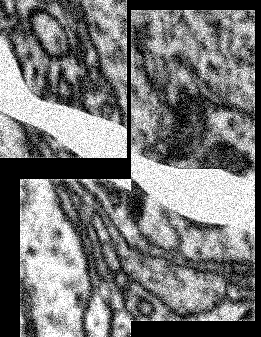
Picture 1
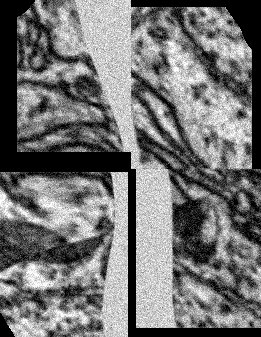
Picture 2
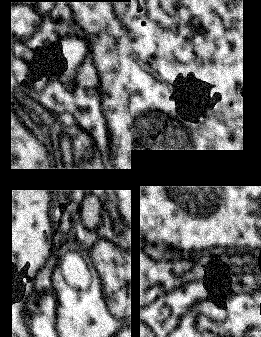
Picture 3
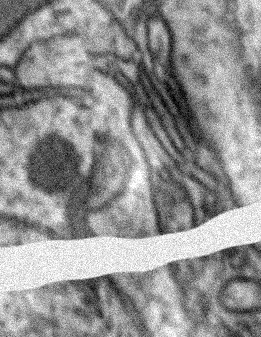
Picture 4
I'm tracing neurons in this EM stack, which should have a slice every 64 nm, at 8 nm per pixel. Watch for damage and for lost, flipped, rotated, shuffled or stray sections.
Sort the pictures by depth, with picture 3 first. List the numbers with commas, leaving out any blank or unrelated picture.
3, 2, 1, 4

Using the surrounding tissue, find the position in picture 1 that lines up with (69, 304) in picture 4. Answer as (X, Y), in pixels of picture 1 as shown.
(225, 77)

